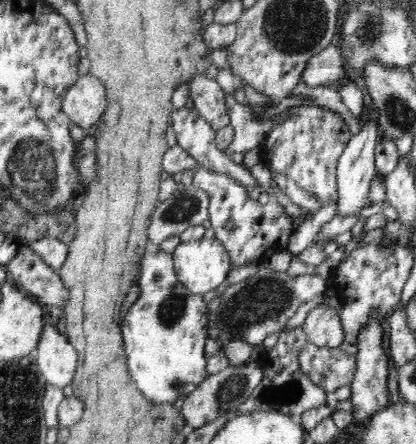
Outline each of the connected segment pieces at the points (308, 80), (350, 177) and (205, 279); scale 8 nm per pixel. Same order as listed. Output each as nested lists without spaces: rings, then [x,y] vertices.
[[[329,46],[307,62],[307,68],[303,70],[301,78],[306,86],[316,88],[342,85],[350,76],[343,65],[340,50],[335,46]]]
[[[370,110],[368,122],[360,130],[360,134],[352,135],[337,164],[339,198],[337,199],[336,216],[338,217],[360,212],[367,206],[370,180],[378,174],[375,168],[376,136],[378,136],[378,126],[376,126],[376,120],[374,120],[374,112]]]
[[[215,238],[180,243],[173,254],[179,283],[194,295],[218,288],[226,281],[232,266],[228,251]]]

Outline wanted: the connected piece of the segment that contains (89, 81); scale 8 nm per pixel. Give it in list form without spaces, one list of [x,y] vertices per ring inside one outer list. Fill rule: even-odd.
[[[92,74],[78,77],[63,98],[63,111],[85,131],[97,124],[106,107],[105,86]]]

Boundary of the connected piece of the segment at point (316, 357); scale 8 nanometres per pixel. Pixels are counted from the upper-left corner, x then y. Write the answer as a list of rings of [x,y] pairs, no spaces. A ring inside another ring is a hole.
[[[310,342],[300,350],[298,363],[308,379],[326,392],[350,385],[356,370],[355,355],[344,353],[340,347],[318,347]]]

